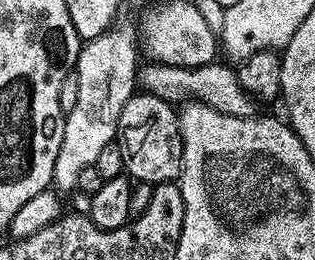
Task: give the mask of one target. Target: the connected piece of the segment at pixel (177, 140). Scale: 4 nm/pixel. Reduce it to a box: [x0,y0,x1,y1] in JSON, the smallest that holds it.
[122,94,186,186]

